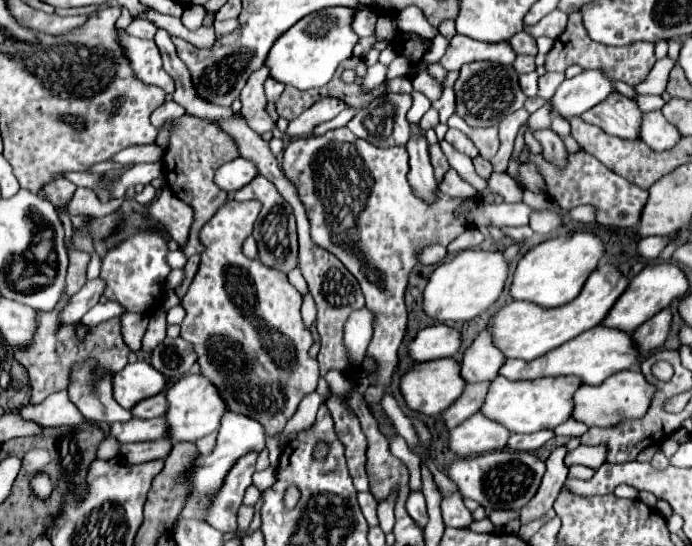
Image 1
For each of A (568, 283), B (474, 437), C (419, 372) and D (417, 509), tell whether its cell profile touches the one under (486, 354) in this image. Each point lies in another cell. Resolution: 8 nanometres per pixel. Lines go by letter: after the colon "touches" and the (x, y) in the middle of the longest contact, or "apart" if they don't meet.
A: apart
B: apart
C: touches (461, 374)
D: apart

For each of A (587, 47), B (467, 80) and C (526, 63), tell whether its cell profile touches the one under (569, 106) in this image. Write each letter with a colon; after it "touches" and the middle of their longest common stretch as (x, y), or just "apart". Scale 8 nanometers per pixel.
A: touches (601, 69)
B: apart
C: apart

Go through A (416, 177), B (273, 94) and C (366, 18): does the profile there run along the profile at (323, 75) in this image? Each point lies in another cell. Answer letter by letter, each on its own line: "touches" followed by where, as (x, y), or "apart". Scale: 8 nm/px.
A: apart
B: touches (277, 80)
C: touches (353, 22)

